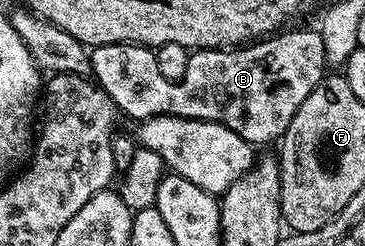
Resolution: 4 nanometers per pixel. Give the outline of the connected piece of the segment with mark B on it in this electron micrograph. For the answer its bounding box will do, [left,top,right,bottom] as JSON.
[91,30,326,146]

